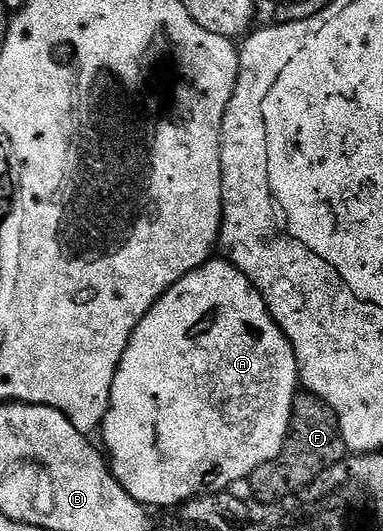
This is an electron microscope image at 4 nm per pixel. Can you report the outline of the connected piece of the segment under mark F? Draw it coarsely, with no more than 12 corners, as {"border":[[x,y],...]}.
{"border":[[299,391],[286,445],[249,477],[276,504],[345,460],[338,416]]}

